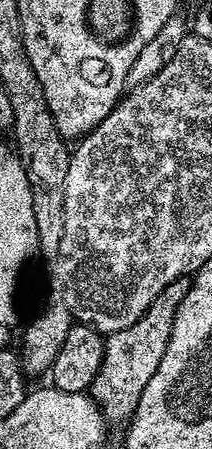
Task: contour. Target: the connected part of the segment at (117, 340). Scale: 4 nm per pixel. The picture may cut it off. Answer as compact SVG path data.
M187 279L170 282L170 286L166 286L166 290L158 294L158 298L154 298L146 314L142 314L142 318L138 318L134 326L107 333L104 341L105 356L102 358L100 372L91 384L90 395L100 405L109 425L124 426L131 420L138 406L138 398L142 398L142 390L146 390L146 382L154 378L154 370L158 370L162 354L166 354L166 342L170 342L178 306L189 287Z

